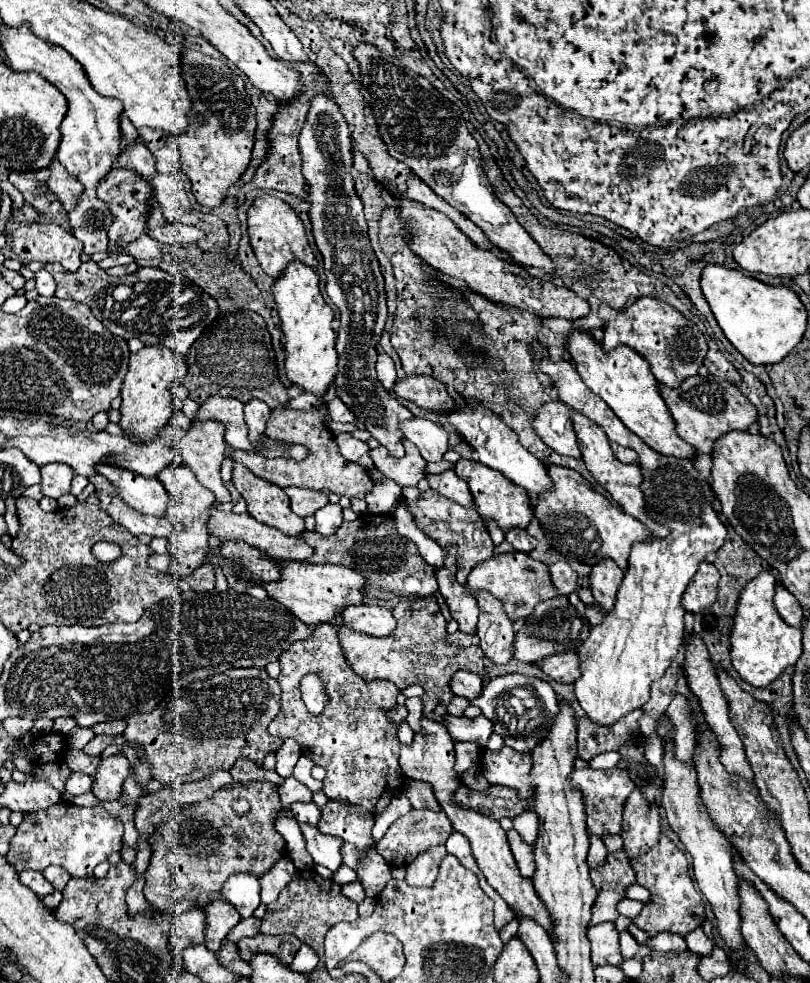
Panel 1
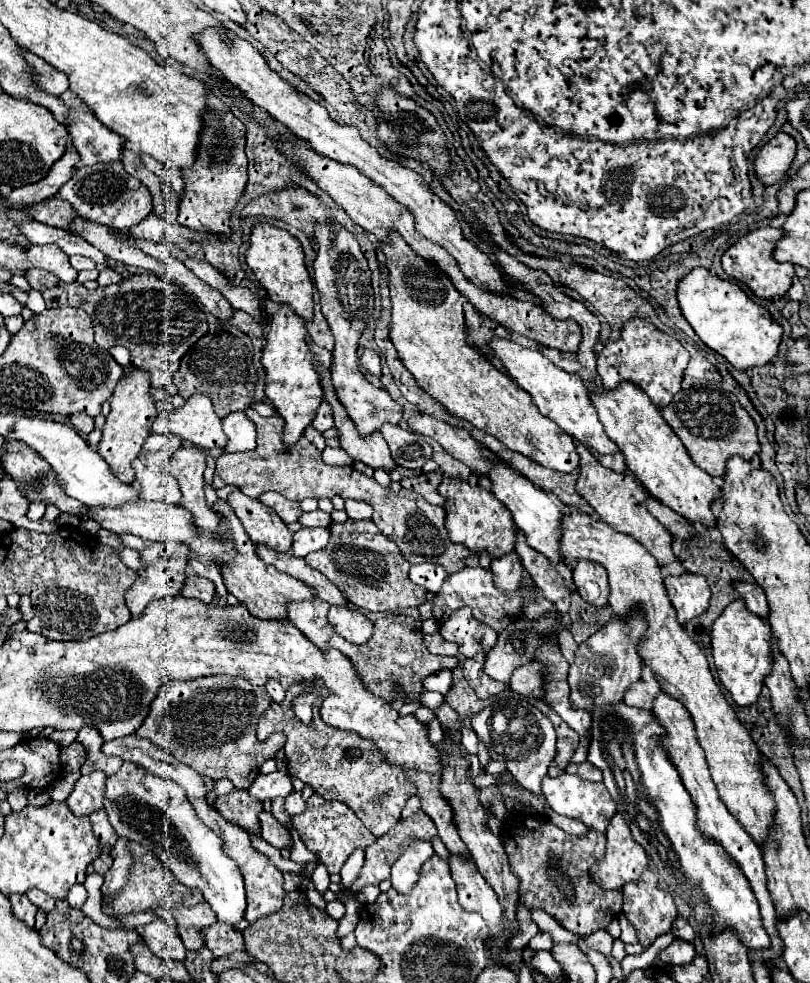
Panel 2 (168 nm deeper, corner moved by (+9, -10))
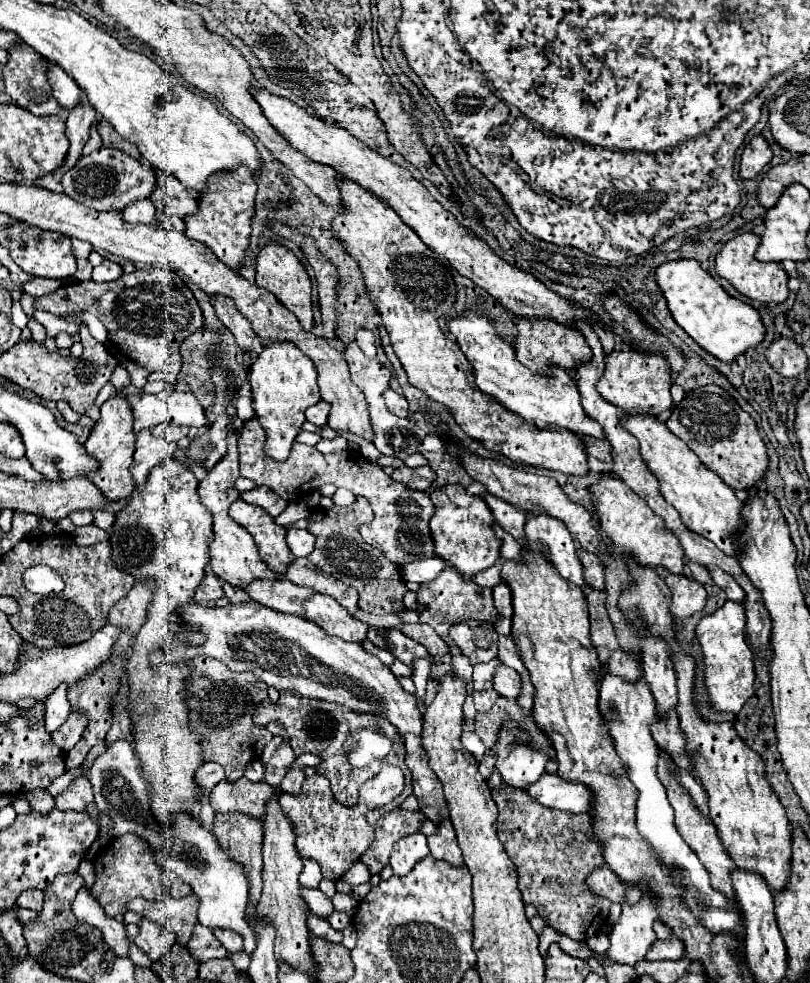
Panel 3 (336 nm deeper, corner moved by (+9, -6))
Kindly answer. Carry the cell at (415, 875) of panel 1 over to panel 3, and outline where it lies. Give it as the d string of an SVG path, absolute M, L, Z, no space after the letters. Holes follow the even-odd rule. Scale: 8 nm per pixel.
M415 833L399 839L391 853L393 873L407 875L427 855L429 855L429 847L427 847L427 837L423 833Z

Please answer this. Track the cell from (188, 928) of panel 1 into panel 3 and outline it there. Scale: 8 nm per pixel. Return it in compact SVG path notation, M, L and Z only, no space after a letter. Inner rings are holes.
M141 919L139 933L135 937L135 945L151 959L159 961L165 957L175 943L175 935L167 931L167 927L161 927L159 923L151 923L149 919Z

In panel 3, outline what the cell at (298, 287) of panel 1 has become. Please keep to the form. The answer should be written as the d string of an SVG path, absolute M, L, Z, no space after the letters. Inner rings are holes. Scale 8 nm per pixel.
M271 343L251 365L249 383L253 393L253 409L267 435L263 447L267 457L277 461L285 461L289 457L291 445L305 423L305 409L321 401L315 377L315 365L293 343Z

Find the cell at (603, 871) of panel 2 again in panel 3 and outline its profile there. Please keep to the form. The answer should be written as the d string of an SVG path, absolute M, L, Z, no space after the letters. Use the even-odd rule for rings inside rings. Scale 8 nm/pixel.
M601 865L597 867L589 877L587 877L587 885L591 889L591 893L605 897L613 903L637 903L641 899L641 889L639 887L631 887L631 885L623 885L615 873L609 871L609 867Z

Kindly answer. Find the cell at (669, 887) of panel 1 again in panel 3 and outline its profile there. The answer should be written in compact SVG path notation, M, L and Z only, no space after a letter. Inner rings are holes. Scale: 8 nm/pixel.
M643 895L639 903L623 903L619 921L609 933L609 949L605 951L611 963L635 965L645 959L651 943L657 941L653 923L657 921L657 909L651 895Z

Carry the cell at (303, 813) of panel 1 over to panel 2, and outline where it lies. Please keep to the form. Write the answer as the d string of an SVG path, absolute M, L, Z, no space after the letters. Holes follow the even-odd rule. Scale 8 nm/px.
M293 791L291 795L287 795L285 799L285 811L289 813L289 817L295 817L295 815L301 815L305 811L305 801L301 799L301 793Z

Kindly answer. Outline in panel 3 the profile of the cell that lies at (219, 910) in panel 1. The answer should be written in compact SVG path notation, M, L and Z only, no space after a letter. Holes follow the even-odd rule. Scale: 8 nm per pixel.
M195 893L169 901L147 901L139 897L127 903L127 911L133 911L149 921L157 921L163 927L171 929L177 935L179 945L187 945L187 941L191 939L193 927L197 925L197 907L199 899Z

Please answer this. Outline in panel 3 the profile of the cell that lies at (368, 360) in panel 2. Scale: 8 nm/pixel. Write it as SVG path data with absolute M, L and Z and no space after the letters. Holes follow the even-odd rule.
M359 329L355 333L355 341L359 345L359 349L367 355L367 357L375 357L375 335L369 329Z

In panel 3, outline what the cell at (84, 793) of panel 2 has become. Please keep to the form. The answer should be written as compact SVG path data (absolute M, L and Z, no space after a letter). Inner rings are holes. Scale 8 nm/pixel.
M75 777L69 789L55 797L55 809L59 811L83 811L89 803L93 803L93 791L87 777Z

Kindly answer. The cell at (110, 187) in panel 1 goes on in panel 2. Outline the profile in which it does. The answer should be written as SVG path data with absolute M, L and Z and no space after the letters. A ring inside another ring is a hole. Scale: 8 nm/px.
M97 163L91 167L75 169L73 177L61 187L59 197L69 201L81 217L91 219L99 225L109 225L113 229L131 229L135 223L141 223L151 211L153 201L149 189L139 183L133 175L123 169L123 163Z

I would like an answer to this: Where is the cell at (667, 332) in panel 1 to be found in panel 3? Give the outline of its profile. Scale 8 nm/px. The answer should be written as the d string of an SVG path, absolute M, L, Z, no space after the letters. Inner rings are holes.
M613 351L605 357L605 373L597 383L597 393L607 399L607 403L619 407L627 415L647 413L659 417L671 409L671 375L669 363L661 355L643 355L639 351Z

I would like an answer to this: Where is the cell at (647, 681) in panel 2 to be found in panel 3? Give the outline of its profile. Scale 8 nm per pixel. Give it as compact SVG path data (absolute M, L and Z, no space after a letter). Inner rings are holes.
M617 649L609 655L607 671L609 671L609 675L617 675L629 683L635 683L643 673L639 661L631 653L625 653L623 649Z

